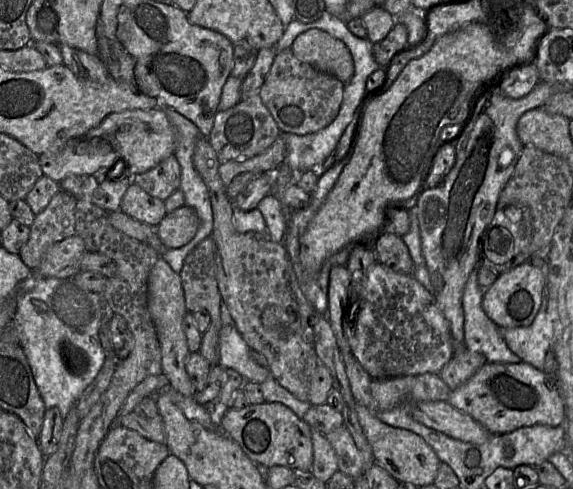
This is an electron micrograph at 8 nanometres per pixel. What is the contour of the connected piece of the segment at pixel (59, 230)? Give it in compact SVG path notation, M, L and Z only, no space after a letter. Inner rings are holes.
M60 190L44 210L35 215L30 235L18 253L32 271L40 264L45 252L53 244L75 235L75 207L77 198Z

